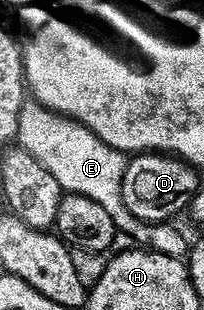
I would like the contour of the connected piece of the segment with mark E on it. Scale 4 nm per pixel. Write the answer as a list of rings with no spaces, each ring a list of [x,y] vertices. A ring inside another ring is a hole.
[[[26,103],[20,111],[19,129],[16,138],[21,148],[27,149],[42,166],[52,171],[56,183],[66,193],[79,193],[88,199],[94,199],[112,215],[114,228],[119,234],[127,233],[131,242],[145,247],[151,253],[185,258],[188,243],[185,237],[170,223],[151,223],[136,219],[128,207],[124,207],[122,198],[122,180],[126,170],[127,154],[108,147],[88,127],[61,113],[52,113],[37,103]]]

